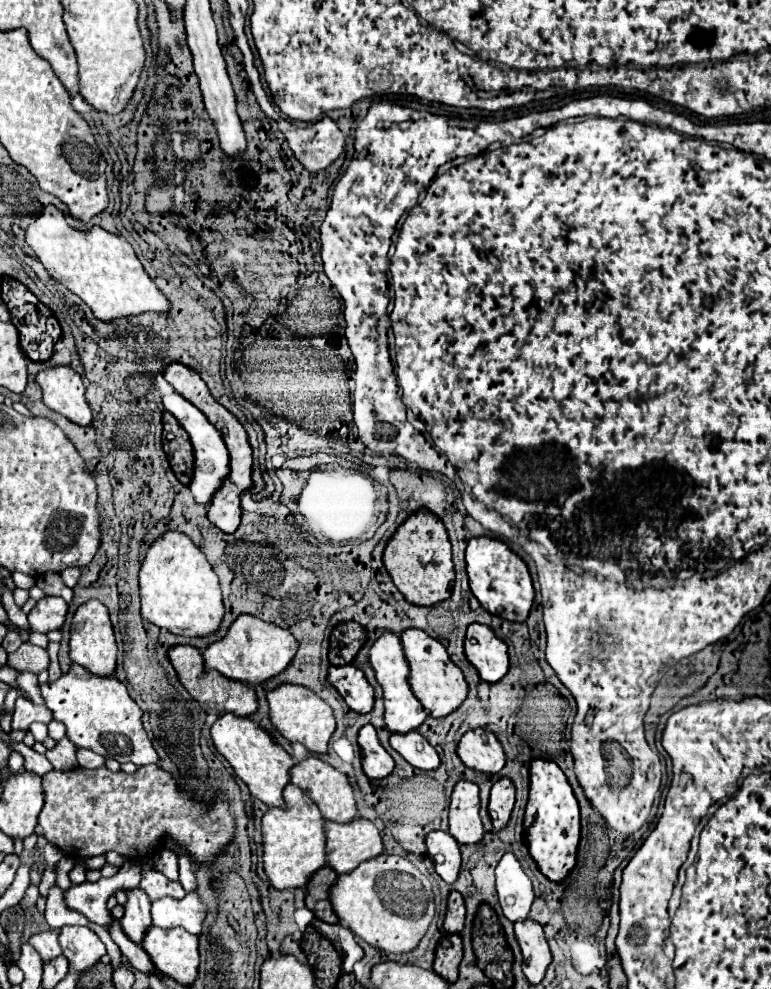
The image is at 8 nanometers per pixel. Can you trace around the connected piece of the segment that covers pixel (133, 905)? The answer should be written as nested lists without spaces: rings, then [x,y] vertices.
[[[140,888],[126,890],[126,904],[124,904],[124,916],[120,920],[122,930],[128,934],[128,938],[136,944],[142,942],[144,932],[150,928],[150,900],[148,894]]]

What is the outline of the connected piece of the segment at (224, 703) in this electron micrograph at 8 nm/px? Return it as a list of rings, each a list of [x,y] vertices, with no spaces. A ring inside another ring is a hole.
[[[170,646],[168,648],[168,658],[178,674],[180,684],[188,690],[188,694],[208,712],[208,714],[216,714],[222,716],[226,712],[232,712],[236,716],[248,716],[256,710],[256,694],[248,684],[240,684],[236,680],[228,680],[226,676],[222,676],[220,672],[212,670],[212,672],[204,672],[204,662],[202,662],[202,654],[198,648],[194,646]]]

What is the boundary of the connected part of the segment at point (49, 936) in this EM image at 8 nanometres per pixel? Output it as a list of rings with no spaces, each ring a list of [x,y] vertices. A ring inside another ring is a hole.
[[[46,930],[46,932],[40,932],[40,934],[34,934],[30,940],[28,940],[38,952],[40,956],[44,956],[46,960],[52,960],[56,956],[62,954],[60,950],[60,944],[58,944],[58,932],[56,930]]]

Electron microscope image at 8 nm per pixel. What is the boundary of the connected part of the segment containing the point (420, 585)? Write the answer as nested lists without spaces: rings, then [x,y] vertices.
[[[420,508],[398,526],[398,530],[392,534],[392,538],[386,544],[382,560],[388,574],[392,576],[392,582],[408,602],[416,606],[432,606],[436,602],[450,598],[454,582],[450,540],[442,520],[434,516],[430,510]]]

